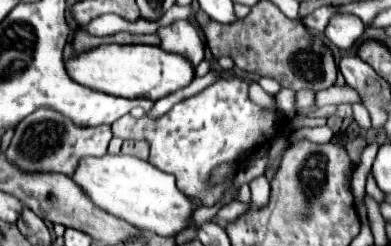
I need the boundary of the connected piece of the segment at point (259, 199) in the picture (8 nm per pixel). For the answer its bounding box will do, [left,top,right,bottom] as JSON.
[250,176,270,208]

